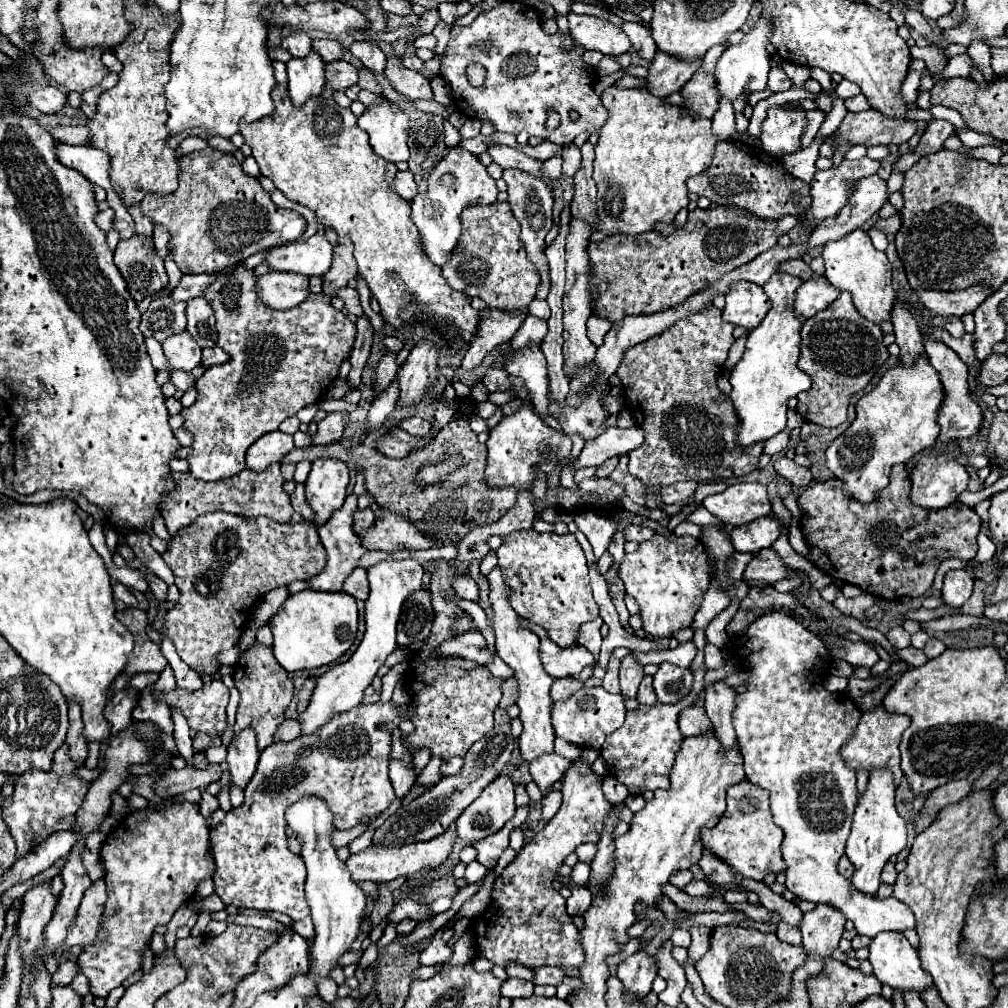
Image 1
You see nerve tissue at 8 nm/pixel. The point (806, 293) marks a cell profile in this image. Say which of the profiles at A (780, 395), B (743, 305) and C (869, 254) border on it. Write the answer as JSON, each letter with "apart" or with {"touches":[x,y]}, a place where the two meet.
{"A":{"touches":[795,300]},"B":"apart","C":{"touches":[830,282]}}

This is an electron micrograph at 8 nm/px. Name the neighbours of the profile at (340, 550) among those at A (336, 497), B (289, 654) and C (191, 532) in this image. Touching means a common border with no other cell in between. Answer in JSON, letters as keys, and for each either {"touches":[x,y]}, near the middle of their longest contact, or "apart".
{"A":{"touches":[333,511]},"B":{"touches":[324,591]},"C":{"touches":[325,554]}}

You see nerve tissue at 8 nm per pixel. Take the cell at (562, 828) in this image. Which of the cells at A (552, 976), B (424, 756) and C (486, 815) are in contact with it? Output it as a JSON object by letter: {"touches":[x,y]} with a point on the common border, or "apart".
{"A":{"touches":[547,965]},"B":"apart","C":"apart"}

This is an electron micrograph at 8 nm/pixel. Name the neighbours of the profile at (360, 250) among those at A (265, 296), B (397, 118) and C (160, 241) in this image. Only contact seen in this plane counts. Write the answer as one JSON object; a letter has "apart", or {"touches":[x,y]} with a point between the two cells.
{"A":"apart","B":{"touches":[371,144]},"C":"apart"}

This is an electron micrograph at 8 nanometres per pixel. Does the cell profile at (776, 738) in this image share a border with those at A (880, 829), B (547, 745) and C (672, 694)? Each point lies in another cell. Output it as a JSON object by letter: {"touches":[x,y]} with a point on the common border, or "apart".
{"A":{"touches":[850,825]},"B":"apart","C":"apart"}

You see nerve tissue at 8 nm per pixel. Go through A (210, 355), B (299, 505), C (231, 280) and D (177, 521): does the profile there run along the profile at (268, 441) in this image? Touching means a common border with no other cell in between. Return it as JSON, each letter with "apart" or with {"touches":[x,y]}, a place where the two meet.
{"A":"apart","B":"apart","C":{"touches":[253,443]},"D":{"touches":[263,470]}}

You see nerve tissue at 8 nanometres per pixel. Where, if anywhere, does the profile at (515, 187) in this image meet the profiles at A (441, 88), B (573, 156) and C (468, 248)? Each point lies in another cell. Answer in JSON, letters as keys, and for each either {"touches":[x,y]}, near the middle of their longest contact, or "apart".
{"A":"apart","B":"apart","C":{"touches":[525,248]}}

